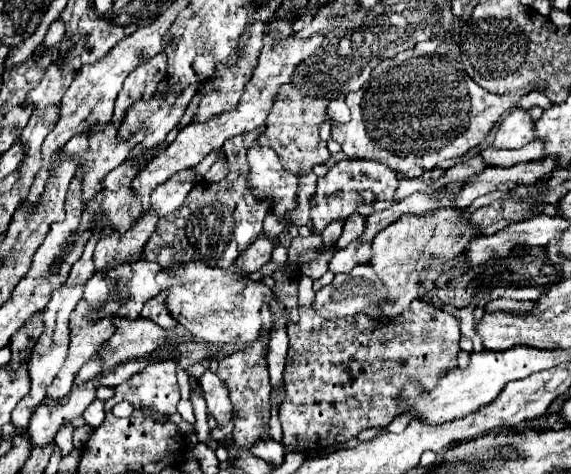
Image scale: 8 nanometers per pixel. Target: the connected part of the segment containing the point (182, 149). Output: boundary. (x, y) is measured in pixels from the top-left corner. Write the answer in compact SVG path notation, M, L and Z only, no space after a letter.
M268 31L268 35L264 37L264 47L260 51L258 65L256 65L256 69L254 69L254 73L248 81L248 87L244 89L244 95L240 97L240 107L236 107L236 111L226 111L224 115L216 115L216 119L208 119L208 123L196 123L196 121L190 123L188 127L184 127L178 133L176 141L170 143L166 151L162 151L156 159L152 159L146 165L146 169L142 169L138 173L138 177L132 181L132 189L140 197L144 213L150 207L152 191L160 183L168 181L174 173L178 173L182 169L196 167L208 153L212 153L214 149L220 149L224 145L224 141L230 139L232 135L240 135L240 133L254 131L256 127L260 127L264 123L264 119L268 117L268 113L272 109L272 103L274 103L274 97L280 91L280 87L294 79L294 73L296 73L298 65L302 61L306 61L308 55L312 55L316 51L316 47L320 47L320 43L324 41L324 35L316 33L310 39L300 39L300 37L296 37L296 33L292 33L282 43L278 43L278 39L280 39L278 31Z

